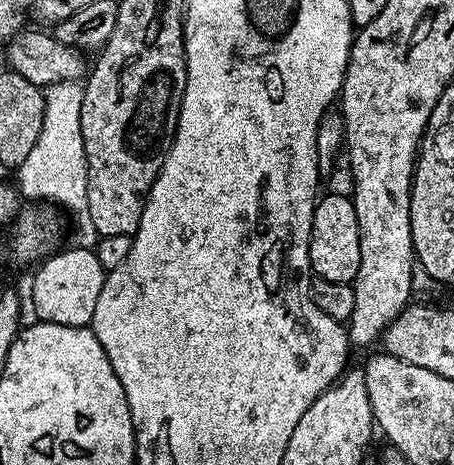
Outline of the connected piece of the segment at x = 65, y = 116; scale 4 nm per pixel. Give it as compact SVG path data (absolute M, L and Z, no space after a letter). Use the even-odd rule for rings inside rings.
M69 81L56 83L45 90L44 127L40 127L40 139L36 139L36 147L28 151L28 159L16 170L17 188L23 198L30 198L34 203L49 203L59 210L67 209L74 216L74 237L83 249L94 249L98 243L98 232L92 227L92 219L88 215L88 171L84 155L84 139L80 135L80 103L82 102L83 86Z

